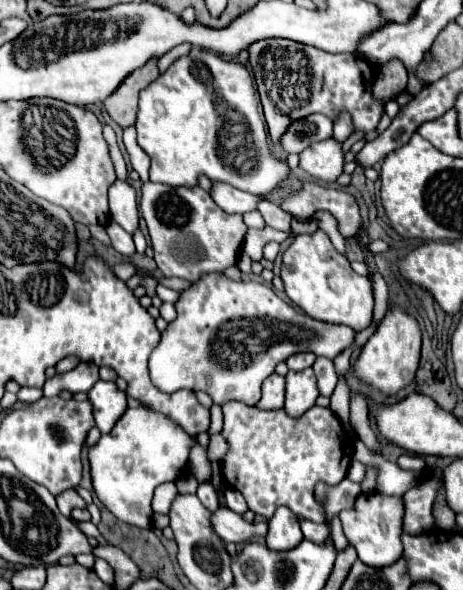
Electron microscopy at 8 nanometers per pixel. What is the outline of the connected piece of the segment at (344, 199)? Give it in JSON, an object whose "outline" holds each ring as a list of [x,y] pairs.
{"outline":[[[309,180],[303,181],[303,189],[285,199],[283,211],[295,217],[311,217],[315,211],[327,209],[339,221],[343,237],[353,237],[361,227],[361,215],[355,199],[339,189],[325,189]]]}

